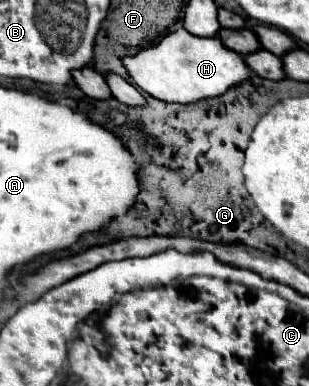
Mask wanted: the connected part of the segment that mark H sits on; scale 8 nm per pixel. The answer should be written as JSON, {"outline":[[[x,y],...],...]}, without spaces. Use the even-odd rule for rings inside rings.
{"outline":[[[183,28],[167,34],[157,46],[149,46],[135,56],[125,56],[123,66],[139,90],[161,102],[175,104],[189,104],[225,94],[225,90],[251,76],[251,70],[245,68],[243,56],[225,50],[217,36],[197,38]]]}

